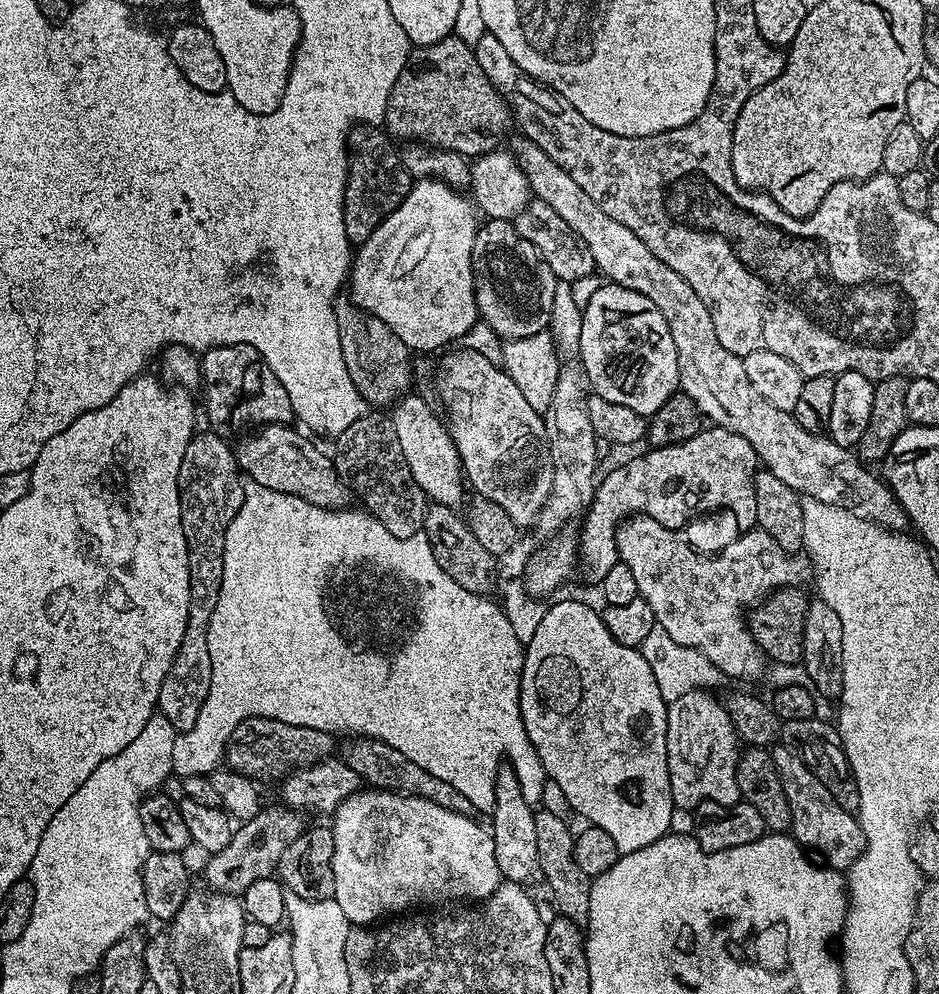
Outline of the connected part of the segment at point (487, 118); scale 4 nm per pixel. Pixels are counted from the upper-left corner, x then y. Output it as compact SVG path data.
M454 34L430 46L413 47L402 74L398 74L398 82L394 82L394 90L390 90L390 102L384 115L386 131L397 141L448 148L469 158L497 151L501 147L500 139L508 132L508 120L510 124L510 109L505 93L498 91L490 78L486 78L482 66L478 66L475 47L462 42Z

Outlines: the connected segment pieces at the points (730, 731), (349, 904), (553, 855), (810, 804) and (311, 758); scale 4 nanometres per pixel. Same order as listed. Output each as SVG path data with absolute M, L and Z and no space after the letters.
M693 690L668 706L666 754L672 803L676 808L695 810L703 800L735 804L741 799L738 790L738 762L742 741L725 705L708 690Z
M368 786L342 801L336 807L331 820L330 827L334 834L334 894L332 899L338 902L338 906L342 906L342 914L346 914L349 925L372 926L385 918L396 918L415 909L412 908L415 904L452 904L455 900L483 902L494 894L494 890L502 882L498 870L498 858L494 856L494 838L491 831L485 825L483 828L478 822L479 819L463 816L454 810L446 810L446 806L438 806L438 802L433 800L427 800L421 796L405 796L402 792L387 792L385 788Z
M540 810L536 812L534 818L534 827L536 827L538 841L538 862L540 863L539 875L544 876L548 883L548 888L552 891L552 900L556 903L556 912L559 915L570 918L575 924L581 926L587 925L588 915L590 914L590 890L592 889L592 880L586 874L582 874L582 869L578 867L578 862L574 858L574 842L576 841L573 829L568 829L569 821L563 816Z
M784 742L777 743L771 753L774 766L782 778L782 790L786 790L786 802L790 802L791 835L817 857L825 856L820 858L826 861L827 867L837 870L851 868L855 860L863 854L865 846L864 831L859 819L836 804L828 785L809 767L801 753L800 757L798 753L791 752Z
M255 716L243 720L228 739L226 764L231 771L241 772L243 776L249 776L257 782L280 782L300 768L329 759L335 753L332 751L336 748L336 740L337 737L326 730L314 730L310 726L294 726L274 718Z

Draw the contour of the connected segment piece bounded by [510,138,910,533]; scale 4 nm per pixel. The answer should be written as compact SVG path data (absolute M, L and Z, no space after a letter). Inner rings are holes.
M527 138L519 139L510 145L510 151L520 164L520 169L526 174L531 193L535 199L550 206L550 210L554 210L554 214L558 214L558 218L562 218L586 242L586 246L596 263L596 272L599 275L604 275L604 278L607 278L611 283L622 286L626 290L646 294L646 298L650 298L650 302L654 302L654 306L658 306L658 310L662 310L662 318L666 318L666 326L670 326L670 334L674 338L674 346L678 350L679 391L694 398L701 417L708 419L709 416L712 419L709 421L715 427L725 428L734 434L742 434L742 438L746 438L746 442L750 442L750 446L754 446L757 461L767 471L772 472L774 478L782 478L782 482L786 482L786 486L799 492L801 497L842 506L878 526L889 528L891 532L907 533L910 528L910 521L906 510L896 501L896 496L890 491L883 479L877 473L875 476L868 469L871 467L861 460L853 449L838 446L838 442L834 442L826 434L802 430L802 426L796 421L793 413L778 410L778 406L774 406L766 398L762 398L762 394L758 394L758 390L754 390L754 382L750 382L750 378L746 378L746 366L743 359L735 356L730 350L726 350L722 346L722 342L718 342L714 321L710 319L710 310L706 310L706 302L702 302L702 298L698 298L698 294L694 294L690 282L686 282L686 278L682 278L682 274L670 270L670 266L666 266L666 262L659 260L648 249L646 242L642 242L642 238L635 236L625 224L614 222L614 218L610 218L610 214L606 214L602 210L602 206L598 206L598 202L594 202L594 198L590 198L590 194L586 194L586 190L582 190L582 186L578 186L578 182L574 182L574 178L570 178L570 174L566 170L562 170L562 166L558 166L558 162L550 159L537 146L536 141Z

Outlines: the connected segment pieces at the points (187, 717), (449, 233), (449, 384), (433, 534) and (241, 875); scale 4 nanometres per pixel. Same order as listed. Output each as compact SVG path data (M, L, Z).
M207 430L197 431L191 442L186 446L186 458L182 458L182 470L178 470L178 494L180 495L180 513L182 514L182 530L186 534L186 542L188 543L188 561L190 562L190 574L192 575L192 585L190 586L190 610L188 611L188 629L184 635L182 646L178 646L178 654L174 658L174 662L170 666L170 670L166 674L166 678L162 682L162 690L160 691L160 702L158 705L159 715L165 716L167 720L175 726L177 733L189 732L198 722L198 714L202 714L202 702L206 702L206 694L210 694L210 646L208 645L208 631L210 630L210 618L214 614L214 606L218 606L218 598L220 597L220 581L217 576L224 569L220 557L224 554L224 543L226 542L226 530L230 526L230 522L234 518L234 514L238 514L238 510L244 501L245 481L242 479L240 467L236 464L236 453L231 443L227 444L225 437L219 431Z
M441 180L415 181L404 201L372 231L364 244L355 249L350 264L351 303L382 318L382 322L386 322L386 326L390 326L390 330L394 330L416 354L432 352L435 348L444 350L453 342L463 341L470 326L478 322L476 271L472 265L478 208L464 194Z
M456 346L441 356L444 357L440 360L440 377L436 384L440 387L440 400L448 411L446 423L456 442L460 464L471 491L502 506L517 526L535 525L552 485L552 455L543 415L526 402L522 390L514 386L503 367L478 354L478 350Z
M431 503L428 507L427 514L424 515L424 531L422 535L430 542L438 566L442 566L442 570L446 570L446 574L450 574L450 578L454 578L454 582L458 582L458 586L462 586L471 592L478 592L481 594L491 593L491 588L494 587L495 589L497 587L497 557L492 556L490 552L478 542L474 534L471 533L471 528L467 524L467 519L457 509Z
M287 806L279 807L280 808L261 807L260 813L257 816L243 821L243 823L233 831L226 850L218 850L207 857L208 865L204 868L204 876L212 883L209 885L211 885L215 891L223 892L225 896L239 897L246 890L246 886L258 882L258 878L272 876L273 873L279 869L280 859L286 850L286 846L290 846L290 842L294 842L294 838L298 838L303 834L306 827L306 821L303 820L305 817L301 815L297 809Z

